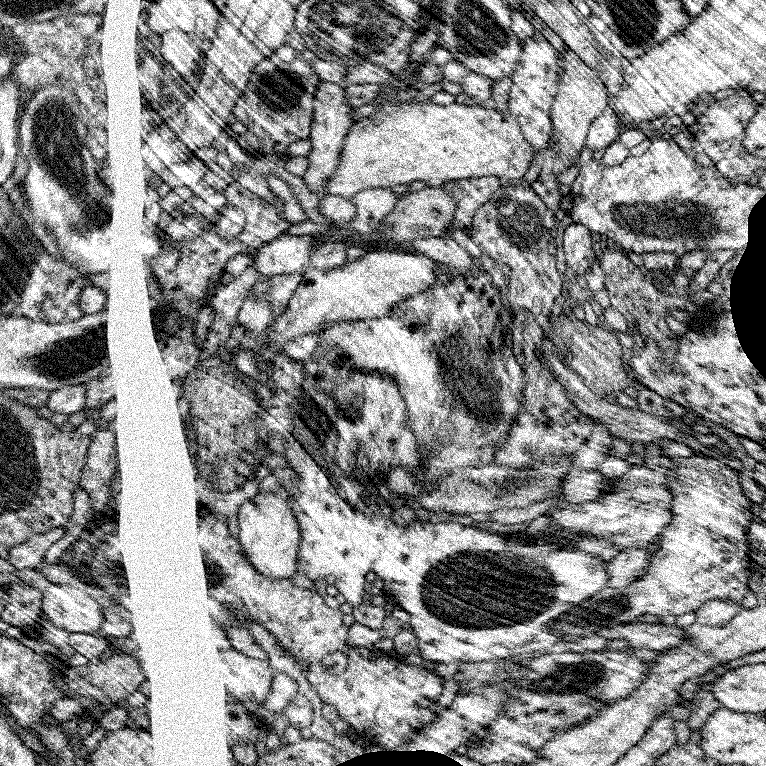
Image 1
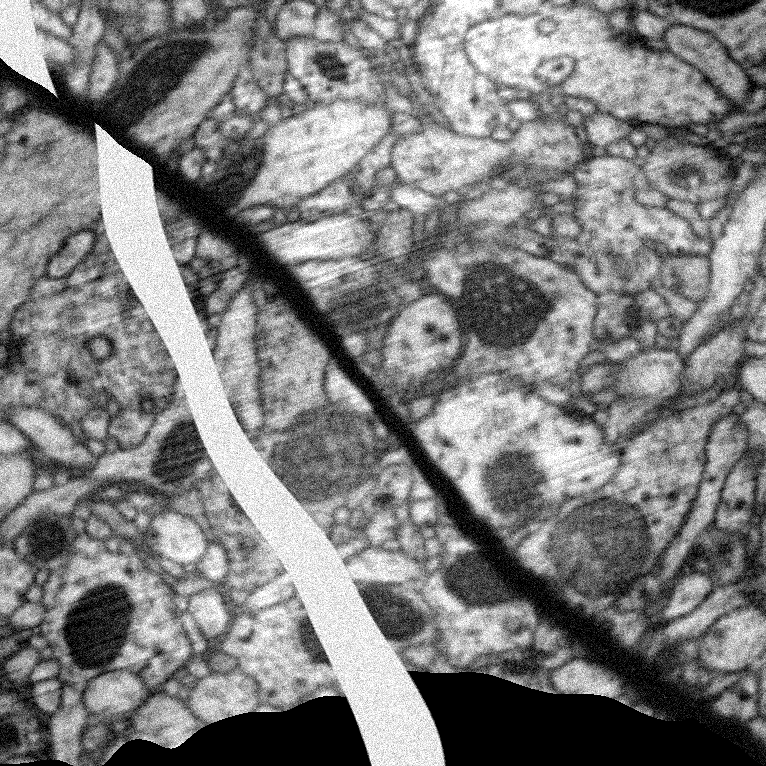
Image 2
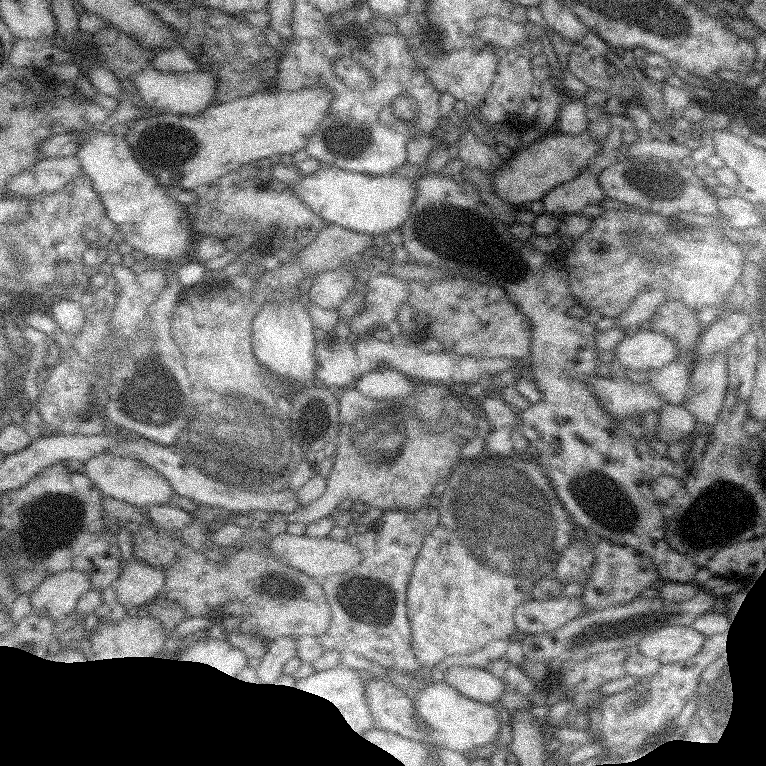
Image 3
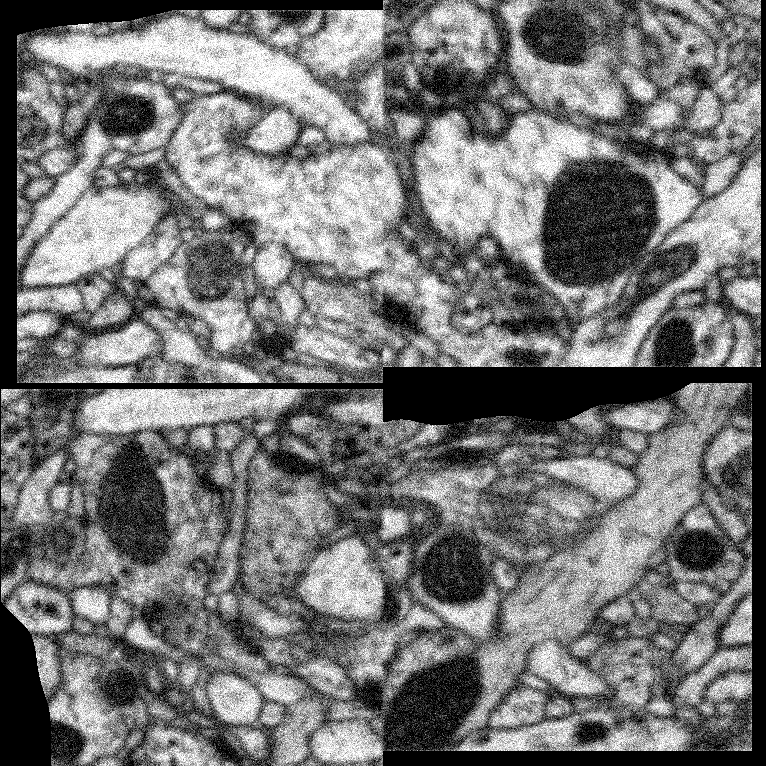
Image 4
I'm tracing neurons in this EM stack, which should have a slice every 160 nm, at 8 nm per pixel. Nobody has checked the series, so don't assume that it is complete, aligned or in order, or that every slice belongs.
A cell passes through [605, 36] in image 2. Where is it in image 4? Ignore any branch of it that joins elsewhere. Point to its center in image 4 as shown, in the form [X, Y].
[342, 211]

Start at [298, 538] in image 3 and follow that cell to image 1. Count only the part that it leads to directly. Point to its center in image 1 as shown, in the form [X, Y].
[241, 678]

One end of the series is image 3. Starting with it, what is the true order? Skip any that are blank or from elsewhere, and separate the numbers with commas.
3, 2, 4, 1

